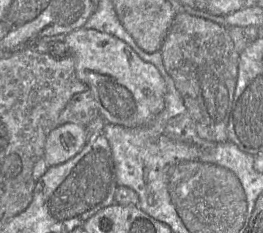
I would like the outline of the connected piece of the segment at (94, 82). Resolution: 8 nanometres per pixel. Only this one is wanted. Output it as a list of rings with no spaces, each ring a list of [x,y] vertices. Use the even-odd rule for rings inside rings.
[[[85,28],[67,33],[63,42],[74,58],[77,78],[91,91],[106,122],[135,128],[149,123],[163,110],[166,93],[163,77],[125,42],[108,33]]]

